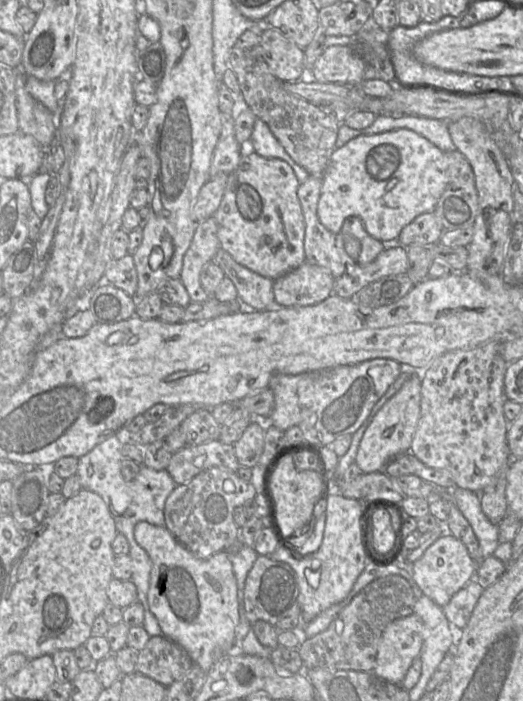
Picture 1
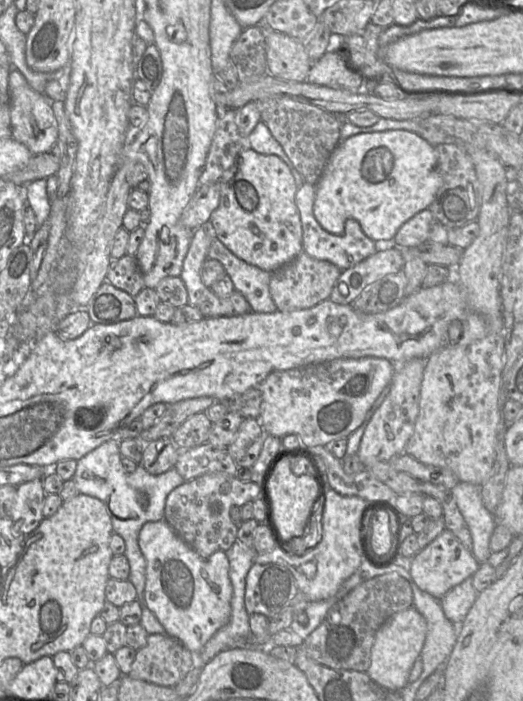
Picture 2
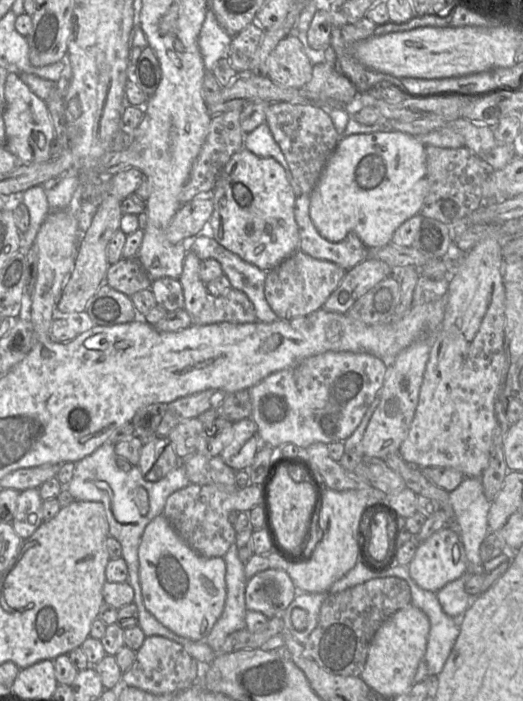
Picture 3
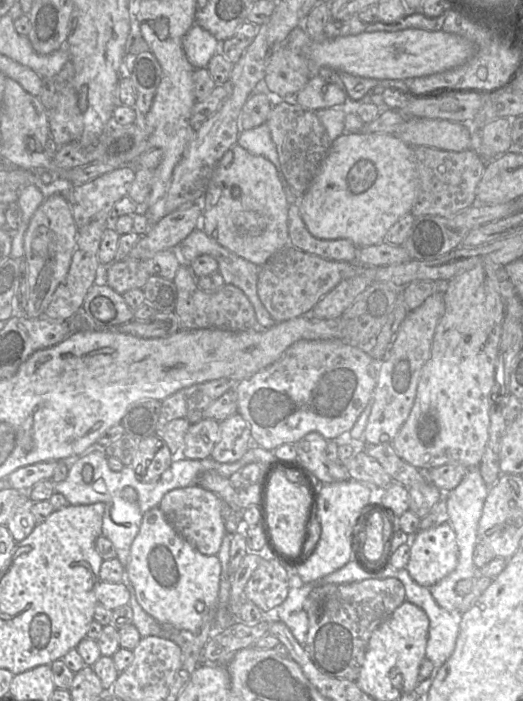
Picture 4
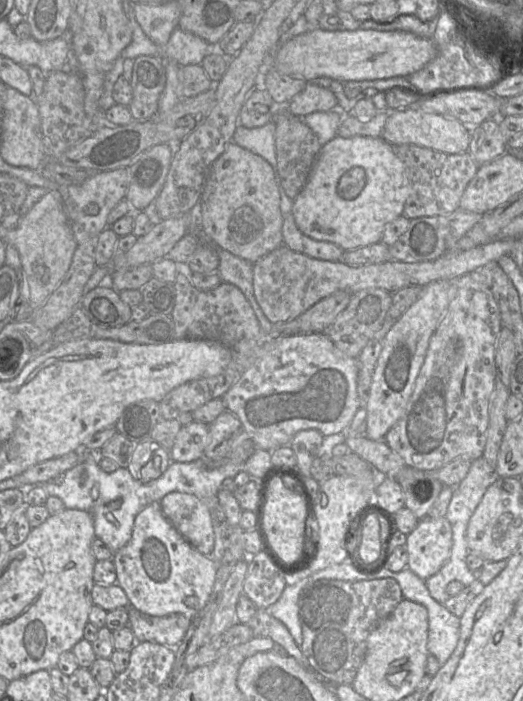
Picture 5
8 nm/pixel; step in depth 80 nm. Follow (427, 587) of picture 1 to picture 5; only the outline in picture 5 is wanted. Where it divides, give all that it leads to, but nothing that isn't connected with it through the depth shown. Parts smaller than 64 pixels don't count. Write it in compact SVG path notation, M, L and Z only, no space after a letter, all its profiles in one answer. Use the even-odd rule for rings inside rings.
M424 517L407 535L405 547L408 552L407 568L420 579L428 579L450 558L452 528L449 521L445 517Z

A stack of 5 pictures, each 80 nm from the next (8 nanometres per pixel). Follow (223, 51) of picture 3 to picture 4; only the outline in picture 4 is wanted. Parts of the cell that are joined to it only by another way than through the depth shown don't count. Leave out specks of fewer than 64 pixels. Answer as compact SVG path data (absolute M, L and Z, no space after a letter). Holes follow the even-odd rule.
M194 24L182 39L188 61L196 68L207 68L211 57L220 51L220 42L207 30Z

